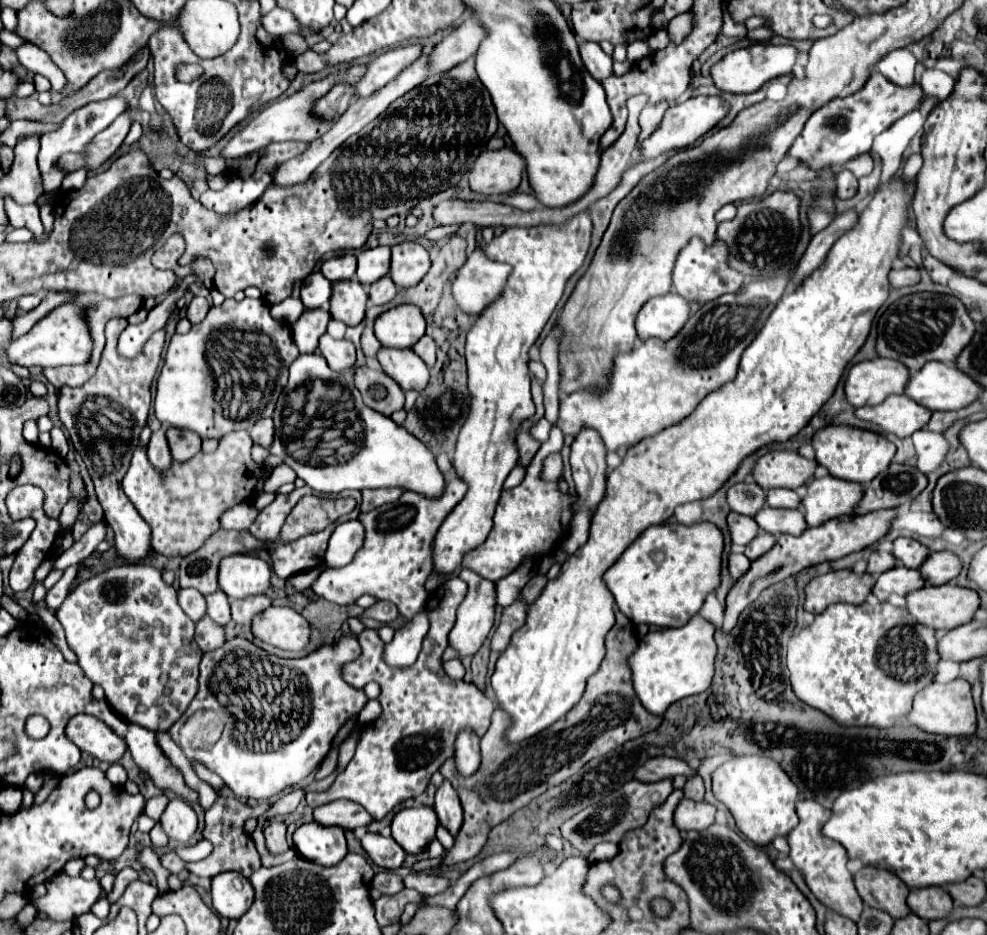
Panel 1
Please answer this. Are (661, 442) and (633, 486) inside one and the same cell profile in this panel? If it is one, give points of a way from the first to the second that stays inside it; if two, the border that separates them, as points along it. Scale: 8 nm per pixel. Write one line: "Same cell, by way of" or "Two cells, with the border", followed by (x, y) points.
Same cell, by way of (631, 480)

